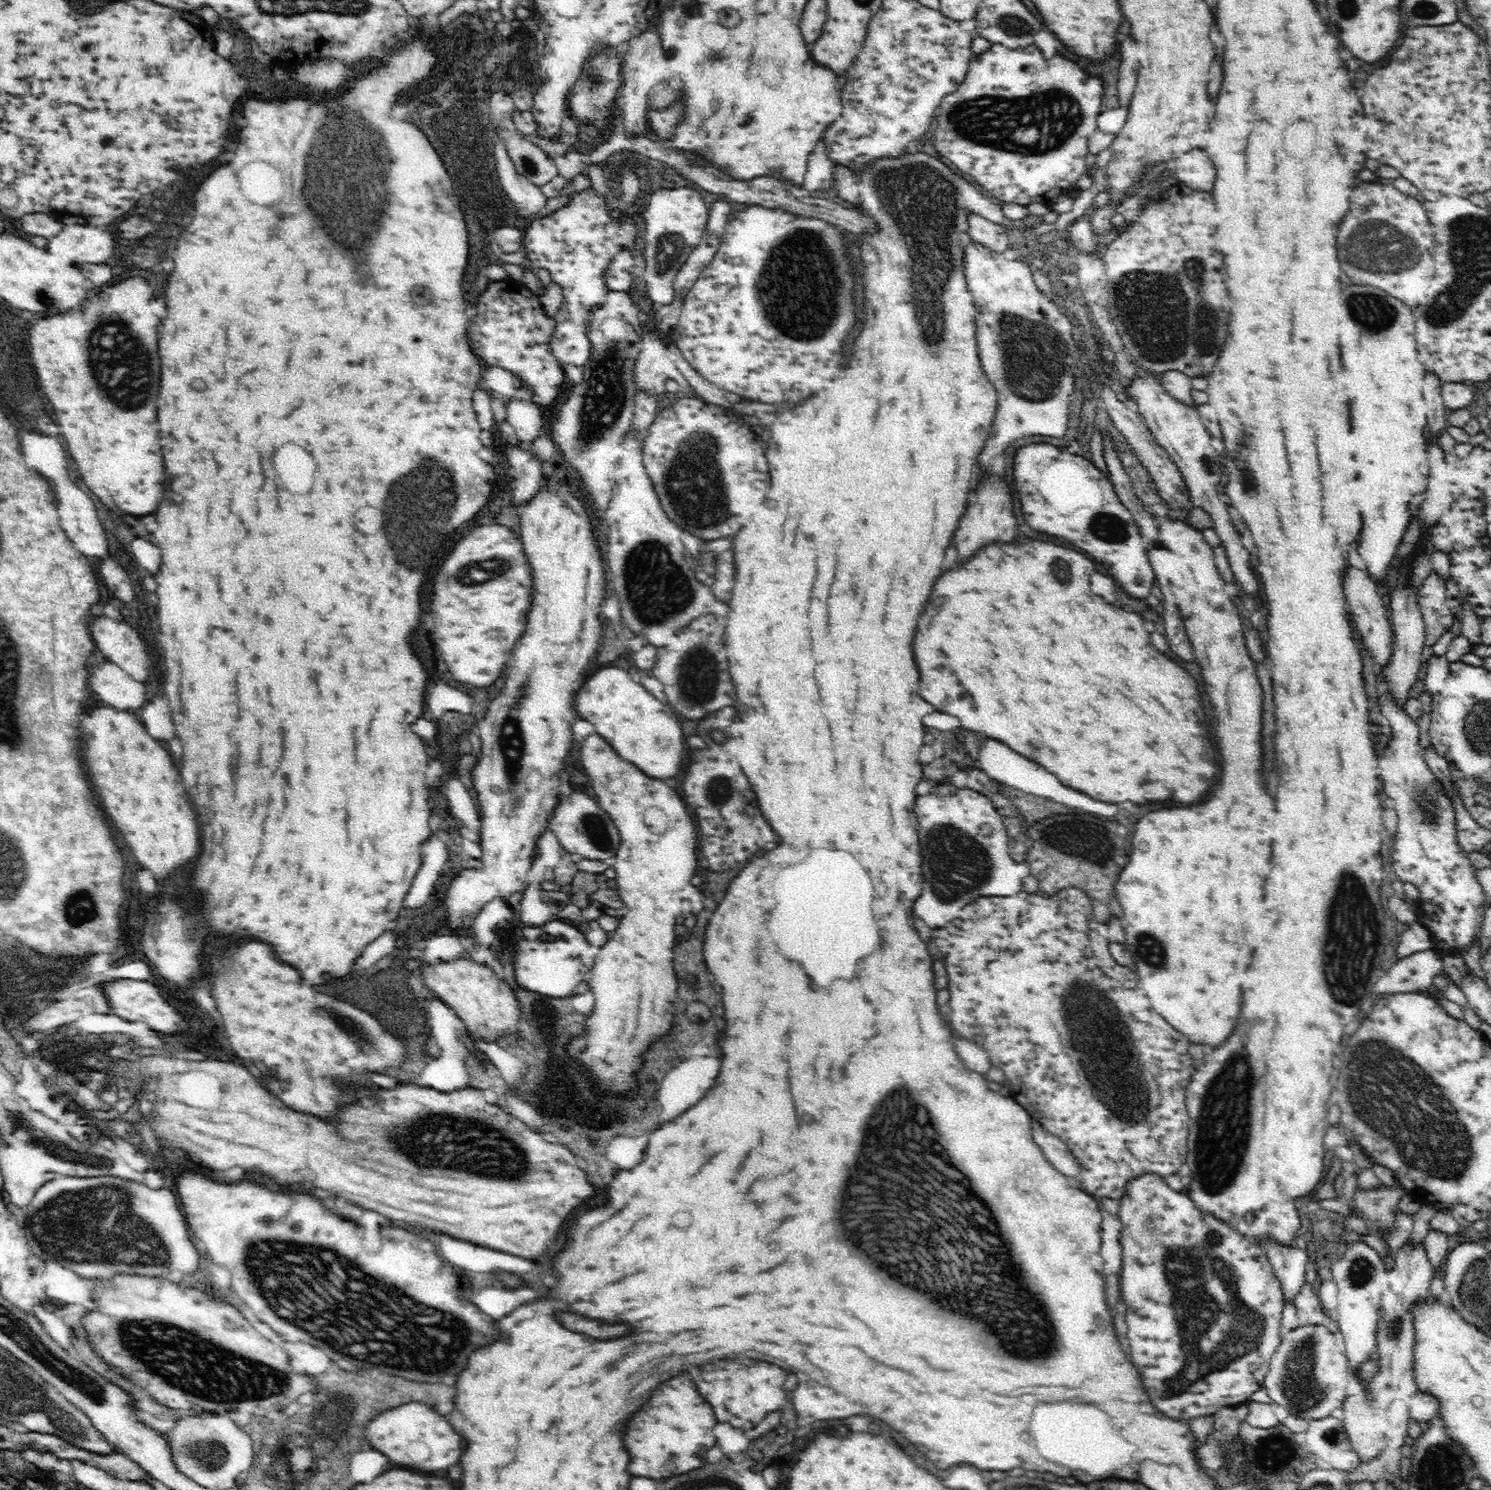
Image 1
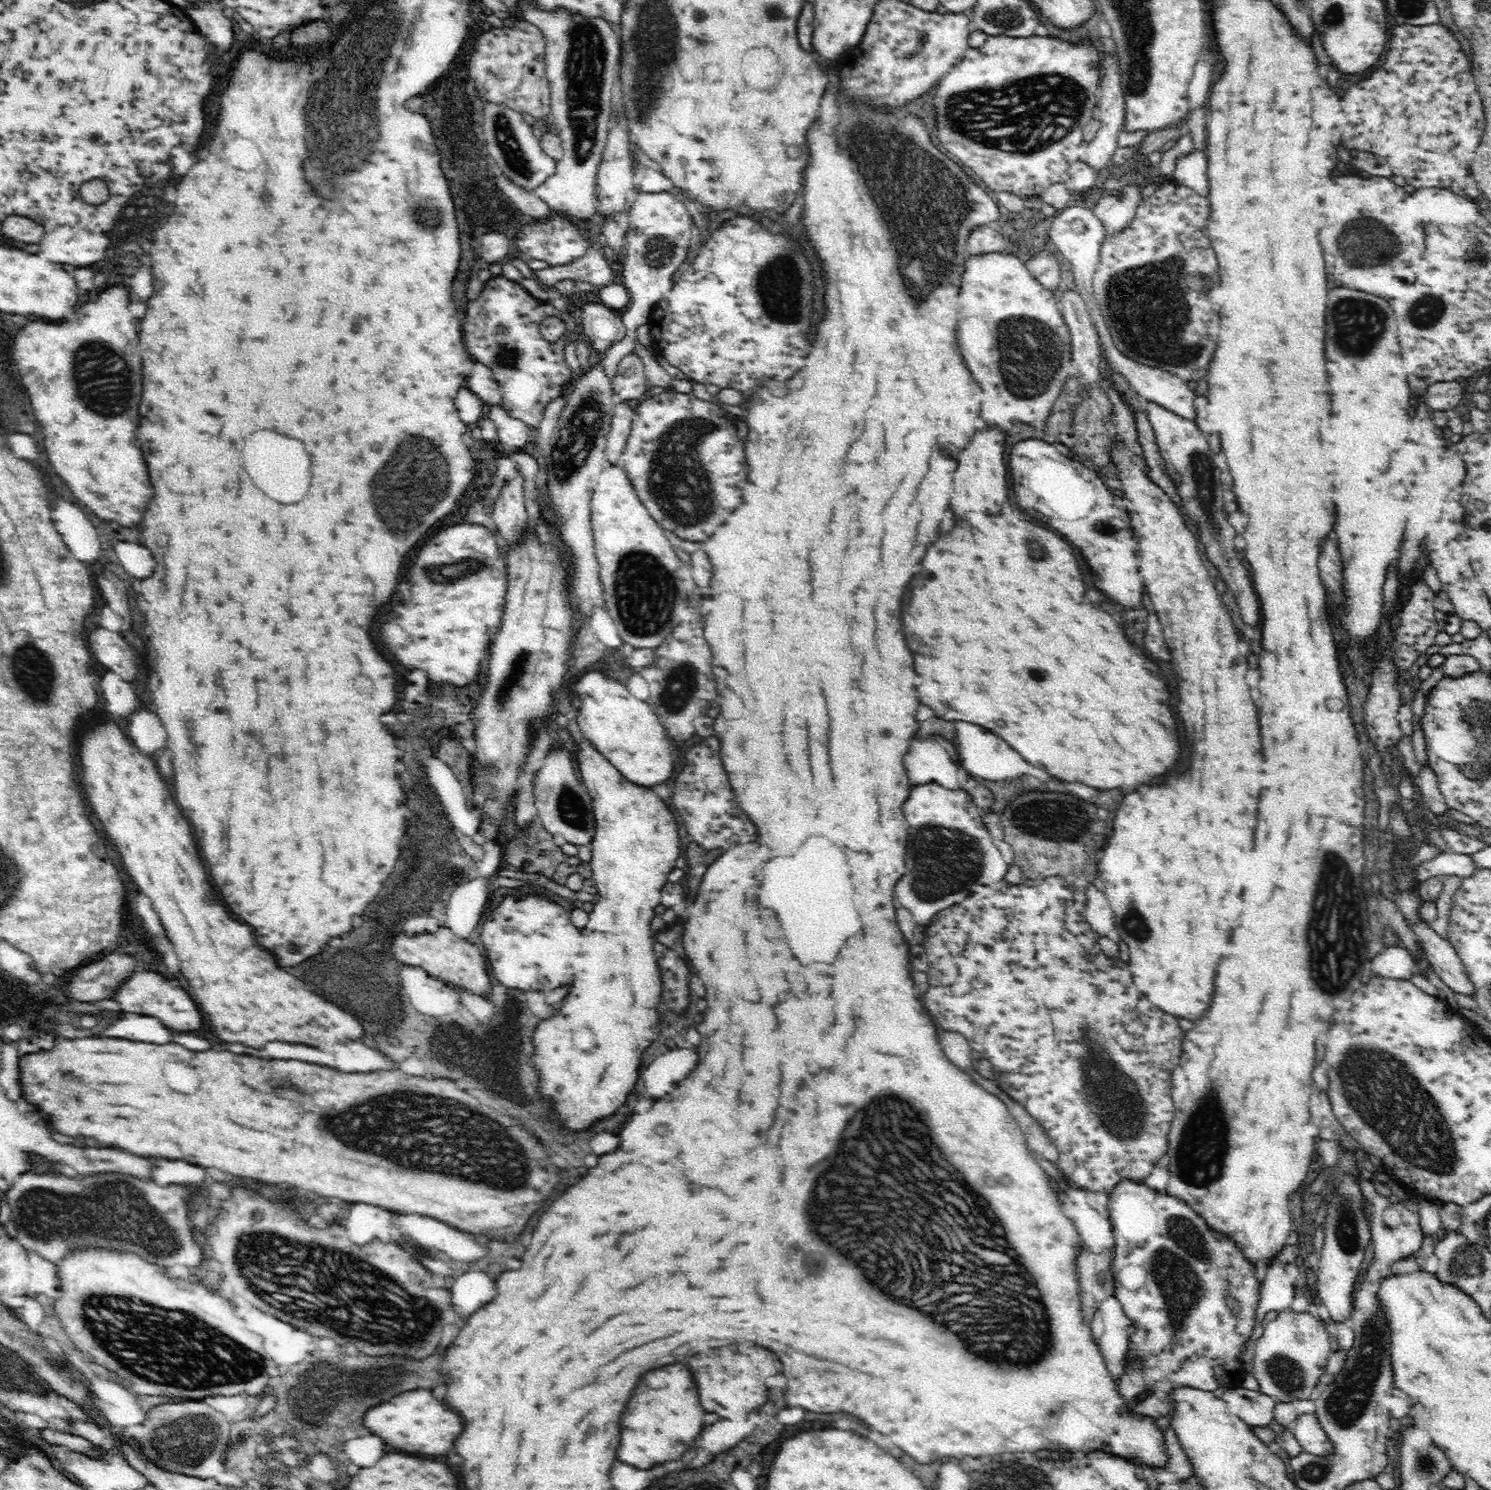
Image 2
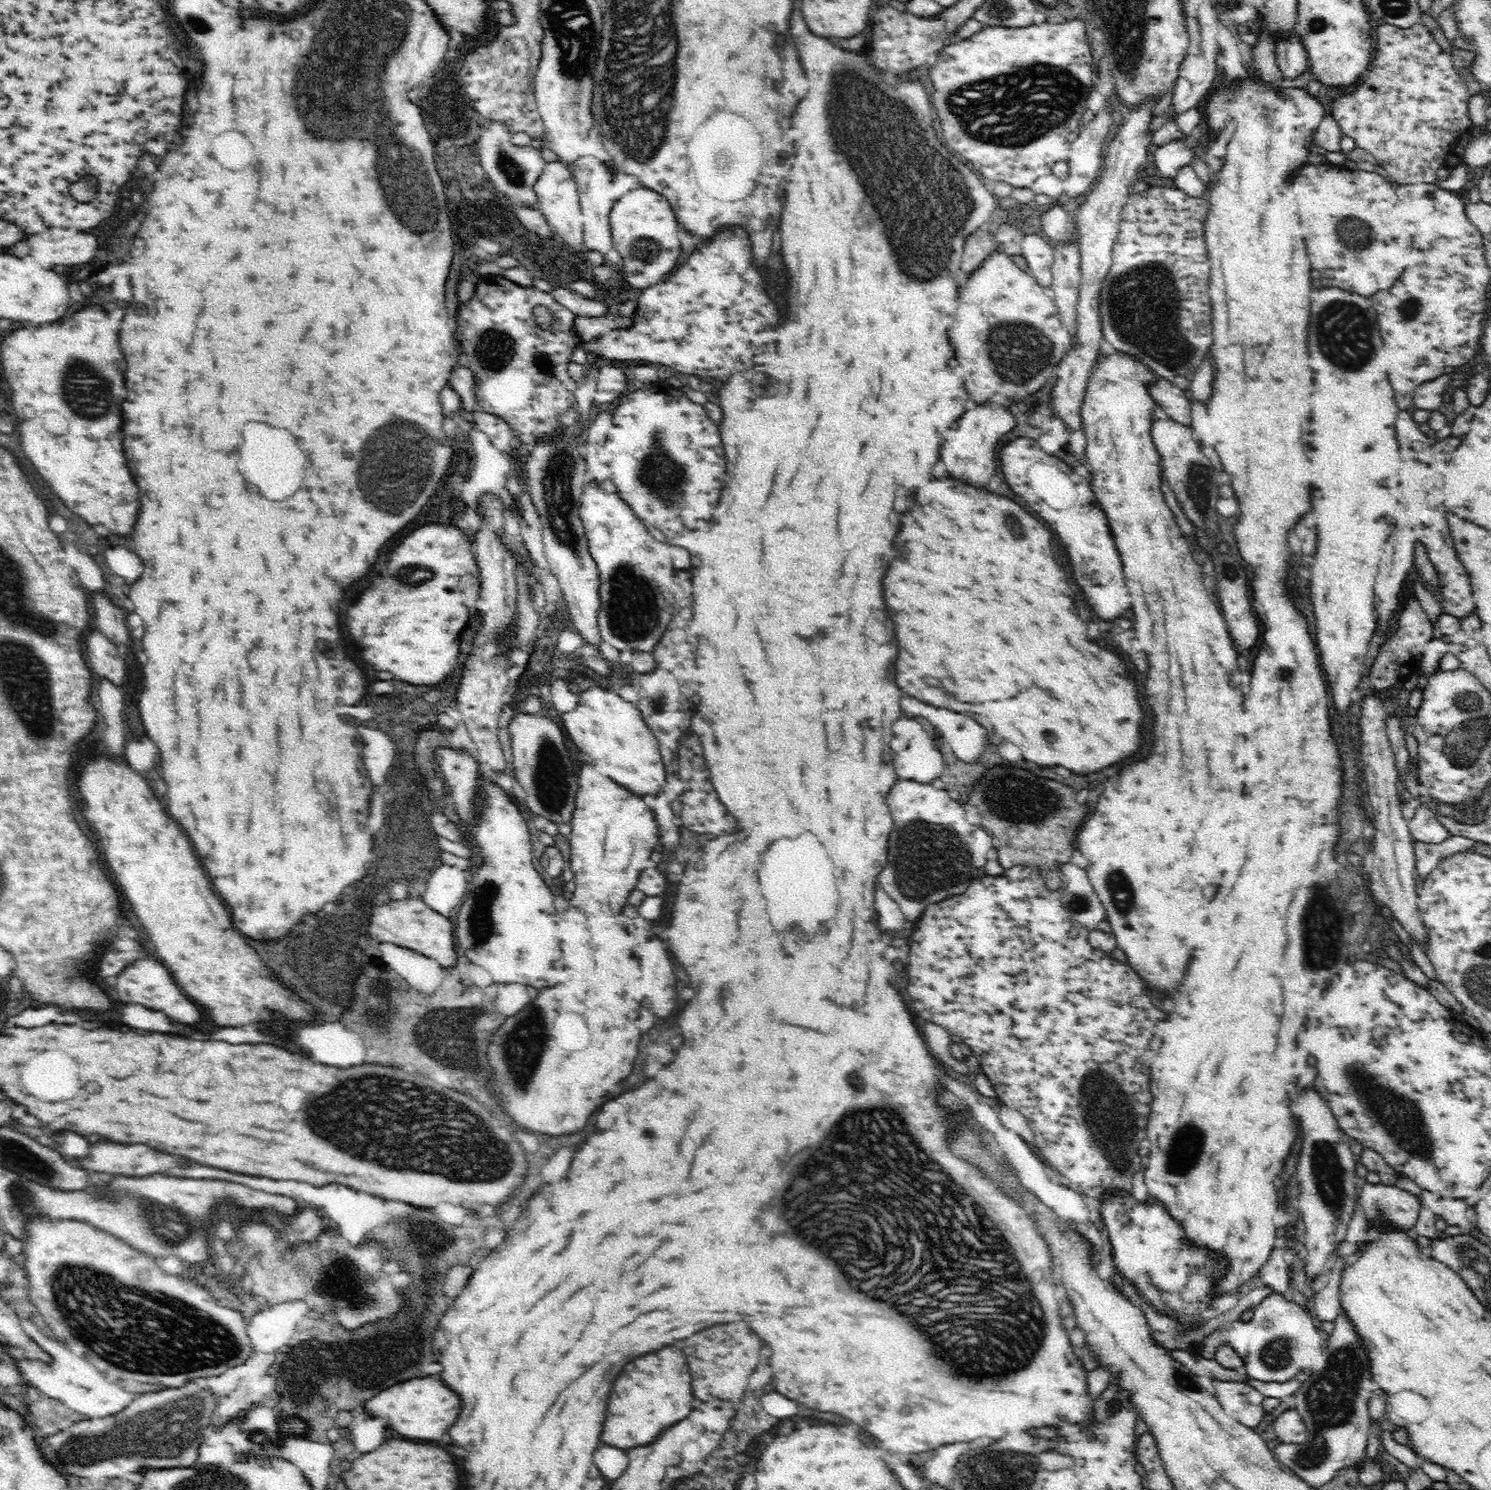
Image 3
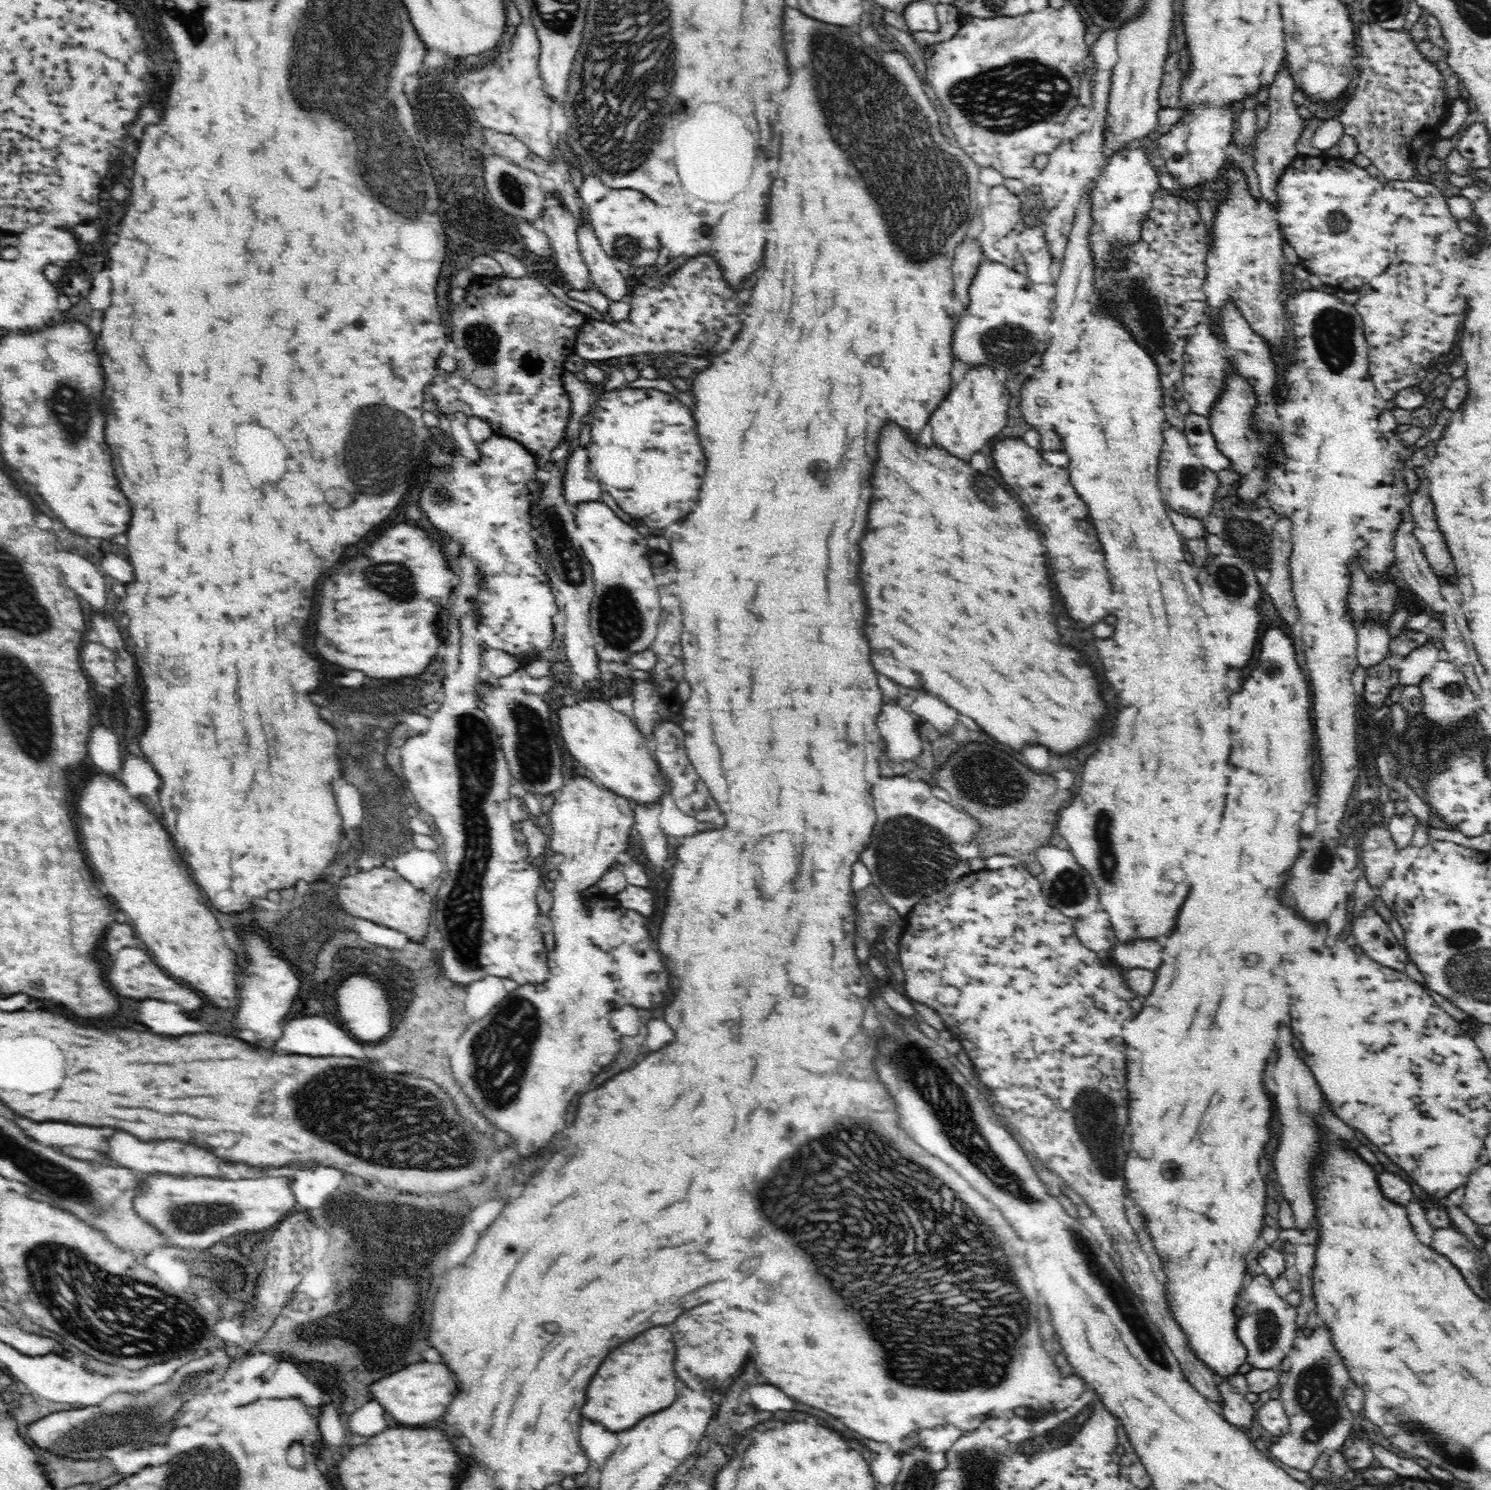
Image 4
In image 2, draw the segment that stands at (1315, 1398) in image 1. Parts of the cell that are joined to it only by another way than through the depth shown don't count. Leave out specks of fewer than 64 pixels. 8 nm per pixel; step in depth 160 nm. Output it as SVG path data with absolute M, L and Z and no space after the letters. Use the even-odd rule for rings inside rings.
M1292 1310L1284 1311L1283 1313L1279 1313L1279 1317L1274 1321L1271 1322L1267 1327L1264 1326L1263 1332L1260 1336L1255 1338L1254 1342L1254 1377L1259 1382L1260 1385L1260 1392L1264 1394L1272 1396L1275 1398L1277 1402L1292 1402L1296 1404L1298 1401L1307 1401L1311 1399L1313 1390L1320 1384L1320 1378L1324 1376L1325 1369L1328 1364L1328 1360L1334 1354L1334 1350L1332 1350L1332 1342L1330 1342L1330 1335L1326 1332L1326 1328L1321 1321L1321 1318L1317 1314L1311 1314L1310 1311L1305 1313L1298 1313L1296 1314Z

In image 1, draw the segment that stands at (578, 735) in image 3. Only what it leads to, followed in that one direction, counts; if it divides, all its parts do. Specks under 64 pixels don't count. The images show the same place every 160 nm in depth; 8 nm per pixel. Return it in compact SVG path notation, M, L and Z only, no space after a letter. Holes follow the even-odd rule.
M604 668L596 672L576 694L575 710L582 718L592 722L598 730L598 734L614 746L614 750L628 762L636 764L644 774L652 778L668 778L674 776L682 758L682 724L680 713L670 710L664 702L656 700L642 684L634 682L632 676L620 668Z

